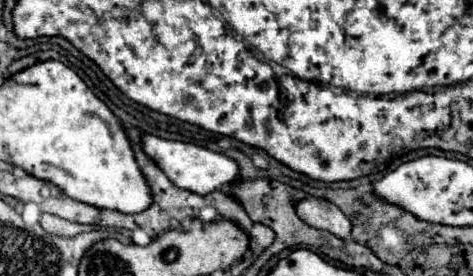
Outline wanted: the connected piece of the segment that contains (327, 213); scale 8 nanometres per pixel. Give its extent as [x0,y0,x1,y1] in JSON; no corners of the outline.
[297,198,351,240]

